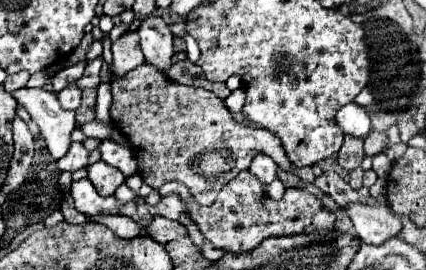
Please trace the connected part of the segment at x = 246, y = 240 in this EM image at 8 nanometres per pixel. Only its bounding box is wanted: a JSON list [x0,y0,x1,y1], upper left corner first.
[160,170,336,254]

